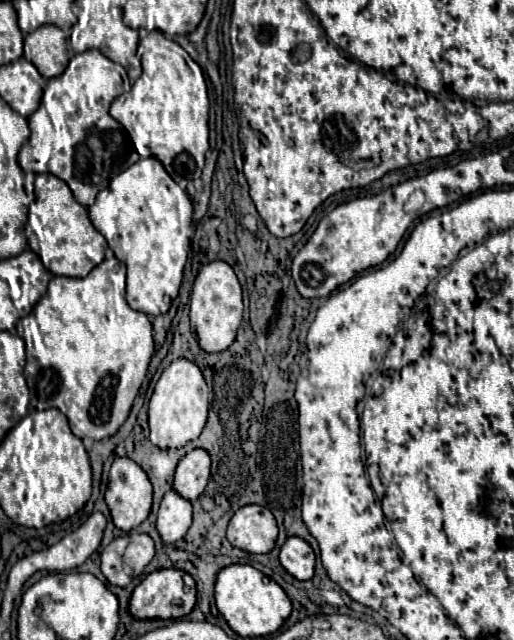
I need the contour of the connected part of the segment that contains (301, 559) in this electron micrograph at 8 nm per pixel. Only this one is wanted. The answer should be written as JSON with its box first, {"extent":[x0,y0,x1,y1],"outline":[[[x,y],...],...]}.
{"extent":[280,537,314,581],"outline":[[[288,537],[280,549],[282,567],[298,581],[306,581],[314,575],[314,561],[314,549],[300,537]]]}

